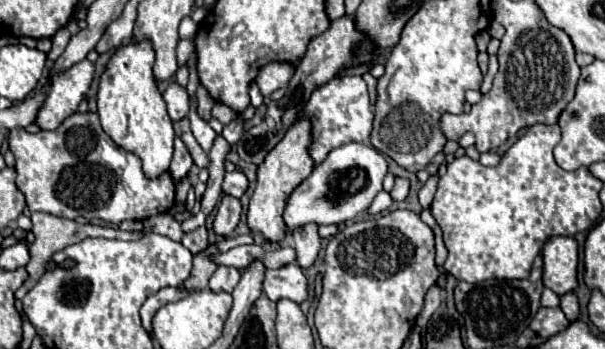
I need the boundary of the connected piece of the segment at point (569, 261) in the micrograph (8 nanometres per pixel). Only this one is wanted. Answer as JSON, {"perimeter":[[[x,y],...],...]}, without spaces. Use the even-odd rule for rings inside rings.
{"perimeter":[[[555,235],[543,245],[543,285],[557,295],[577,287],[577,241],[573,237]]]}

